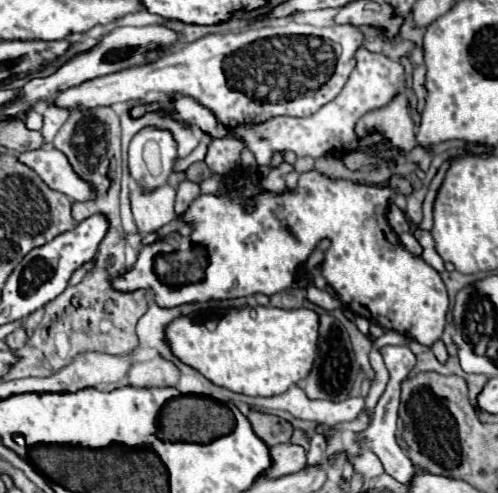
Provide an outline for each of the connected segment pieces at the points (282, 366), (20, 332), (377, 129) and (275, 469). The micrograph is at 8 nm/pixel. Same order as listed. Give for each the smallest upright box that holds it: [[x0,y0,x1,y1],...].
[[164,305,318,397],[6,327,26,351],[356,93,416,151],[264,443,306,477]]

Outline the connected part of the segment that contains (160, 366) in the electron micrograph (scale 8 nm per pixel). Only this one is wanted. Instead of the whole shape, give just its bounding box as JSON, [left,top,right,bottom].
[128,357,180,387]

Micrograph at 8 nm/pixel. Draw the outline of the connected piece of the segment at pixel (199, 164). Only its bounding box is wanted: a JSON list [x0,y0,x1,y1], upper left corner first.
[186,161,212,183]

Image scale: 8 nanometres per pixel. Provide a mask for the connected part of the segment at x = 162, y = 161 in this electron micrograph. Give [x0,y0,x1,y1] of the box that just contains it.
[128,129,176,193]

